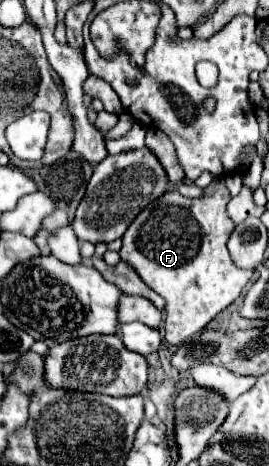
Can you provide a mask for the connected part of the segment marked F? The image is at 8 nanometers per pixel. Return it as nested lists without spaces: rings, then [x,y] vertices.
[[[215,178],[203,190],[201,198],[191,200],[177,192],[165,192],[143,208],[123,234],[121,260],[129,264],[151,290],[167,300],[165,340],[171,346],[201,332],[219,312],[235,302],[253,276],[253,270],[239,270],[231,264],[225,246],[231,228],[235,228],[225,210],[229,198],[221,178]]]

